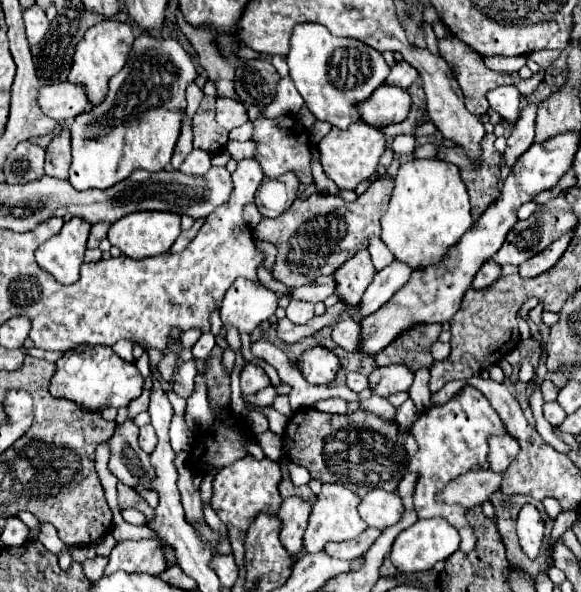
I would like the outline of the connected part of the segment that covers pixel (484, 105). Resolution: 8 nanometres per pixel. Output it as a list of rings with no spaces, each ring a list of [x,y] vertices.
[[[443,37],[443,39],[437,39],[437,45],[439,45],[439,55],[455,69],[455,79],[463,91],[463,97],[465,97],[465,107],[467,111],[471,111],[473,115],[485,115],[489,109],[489,103],[487,102],[487,93],[499,85],[515,85],[519,89],[521,95],[531,95],[533,89],[537,89],[537,85],[541,83],[541,77],[543,77],[543,71],[541,73],[535,73],[531,79],[521,79],[517,73],[497,73],[497,71],[491,71],[483,65],[483,57],[479,53],[473,53],[473,49],[465,47],[461,41],[457,41],[455,37]]]

